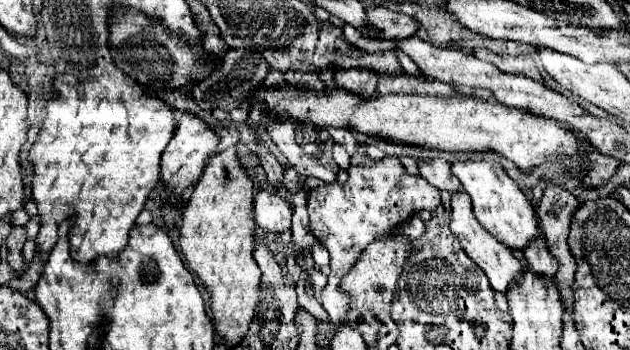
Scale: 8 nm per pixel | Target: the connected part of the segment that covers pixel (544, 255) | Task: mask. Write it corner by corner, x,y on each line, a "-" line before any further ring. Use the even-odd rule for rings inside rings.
542,237
534,239
524,251
526,251
524,259
526,259
528,271
534,271
536,275
542,275
542,277
554,277
556,275
558,261
550,255
550,251
546,247
546,239
542,239

